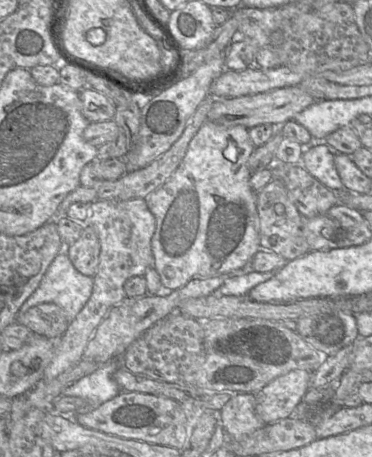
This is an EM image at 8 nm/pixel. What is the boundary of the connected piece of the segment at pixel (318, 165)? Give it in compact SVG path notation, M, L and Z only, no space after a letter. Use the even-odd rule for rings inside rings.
M319 145L303 153L301 165L323 185L334 192L343 190L343 183L334 164L334 151Z

